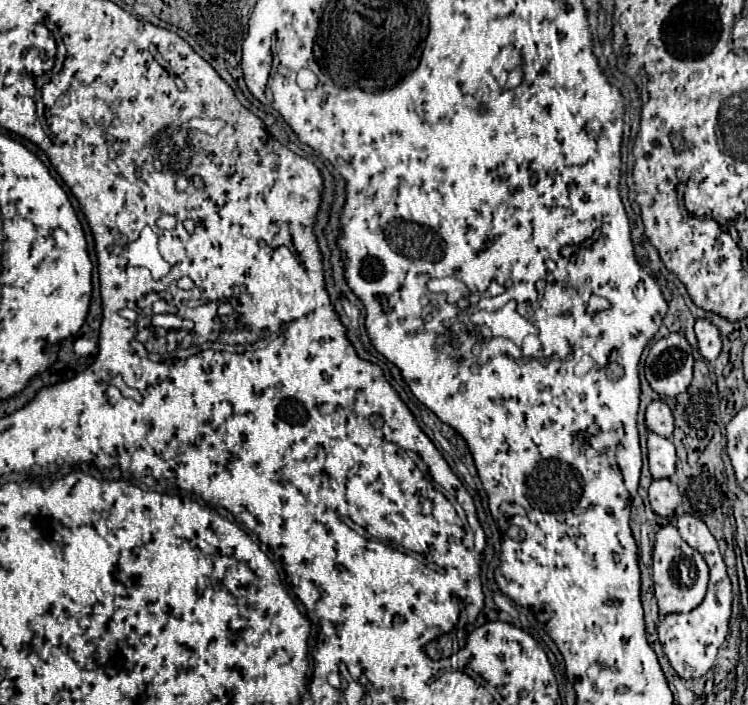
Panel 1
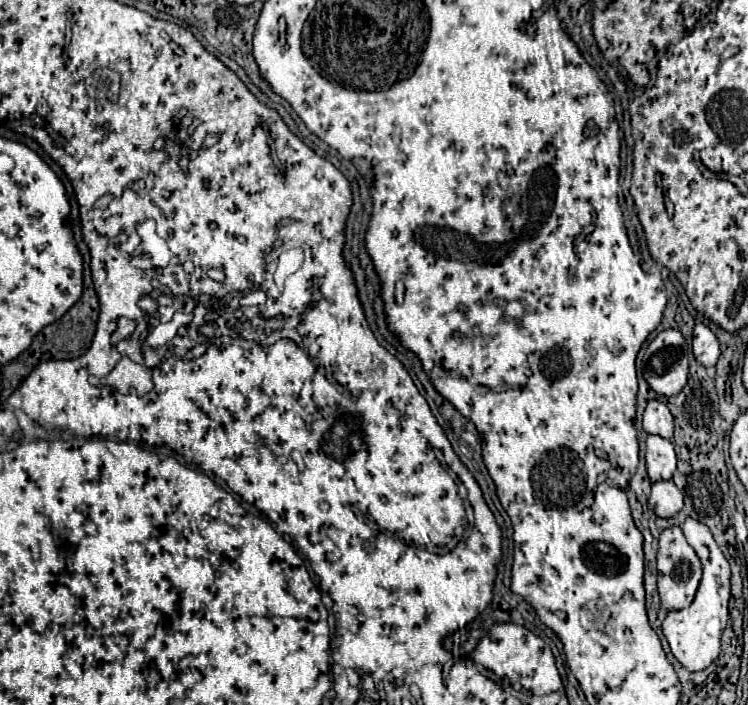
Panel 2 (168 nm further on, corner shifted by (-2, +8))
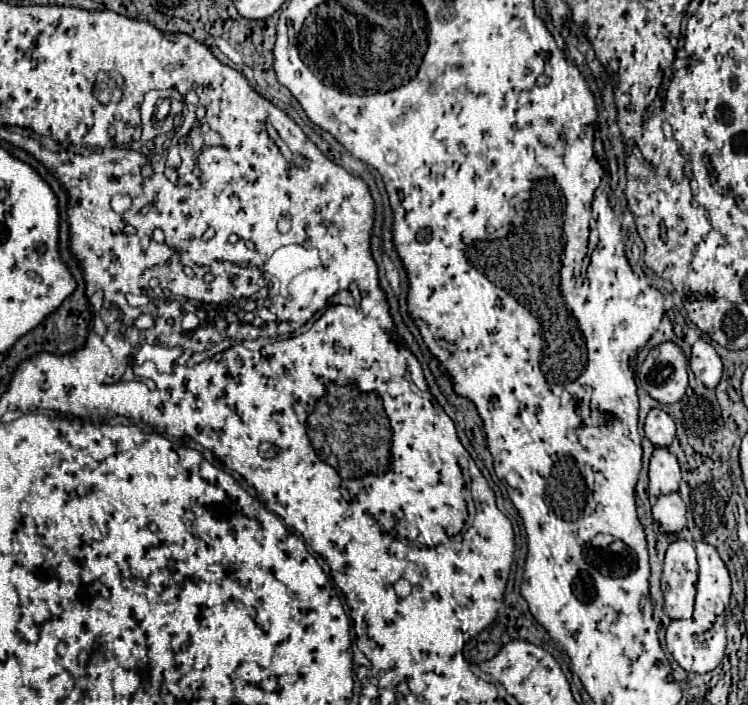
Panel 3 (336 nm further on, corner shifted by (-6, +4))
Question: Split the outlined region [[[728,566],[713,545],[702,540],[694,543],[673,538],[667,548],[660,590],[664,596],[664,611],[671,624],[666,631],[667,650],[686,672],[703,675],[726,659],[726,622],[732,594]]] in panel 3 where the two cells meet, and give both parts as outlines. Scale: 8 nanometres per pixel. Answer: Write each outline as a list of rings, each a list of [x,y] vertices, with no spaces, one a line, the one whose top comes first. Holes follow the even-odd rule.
[[[671,539],[660,581],[664,611],[670,619],[689,619],[693,615],[698,572],[694,543]]]
[[[702,540],[694,542],[699,565],[694,612],[689,619],[672,619],[666,631],[667,650],[686,672],[703,675],[718,667],[726,659],[726,622],[732,594],[732,582],[728,566],[713,545]]]

